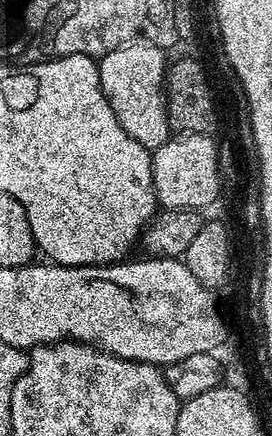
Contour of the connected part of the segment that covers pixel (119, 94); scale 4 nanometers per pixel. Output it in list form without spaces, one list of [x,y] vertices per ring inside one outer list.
[[[137,40],[103,55],[98,62],[100,87],[110,108],[114,108],[114,116],[118,116],[118,124],[122,124],[128,135],[138,140],[138,144],[142,144],[150,152],[155,152],[159,146],[166,144],[170,137],[168,104],[164,101],[164,54],[165,51],[153,42]]]

